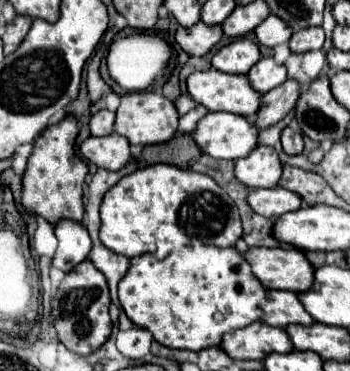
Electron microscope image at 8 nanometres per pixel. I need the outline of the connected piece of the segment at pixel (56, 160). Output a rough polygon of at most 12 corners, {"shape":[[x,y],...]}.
{"shape":[[65,116],[35,140],[21,188],[27,214],[83,222],[87,164]]}

